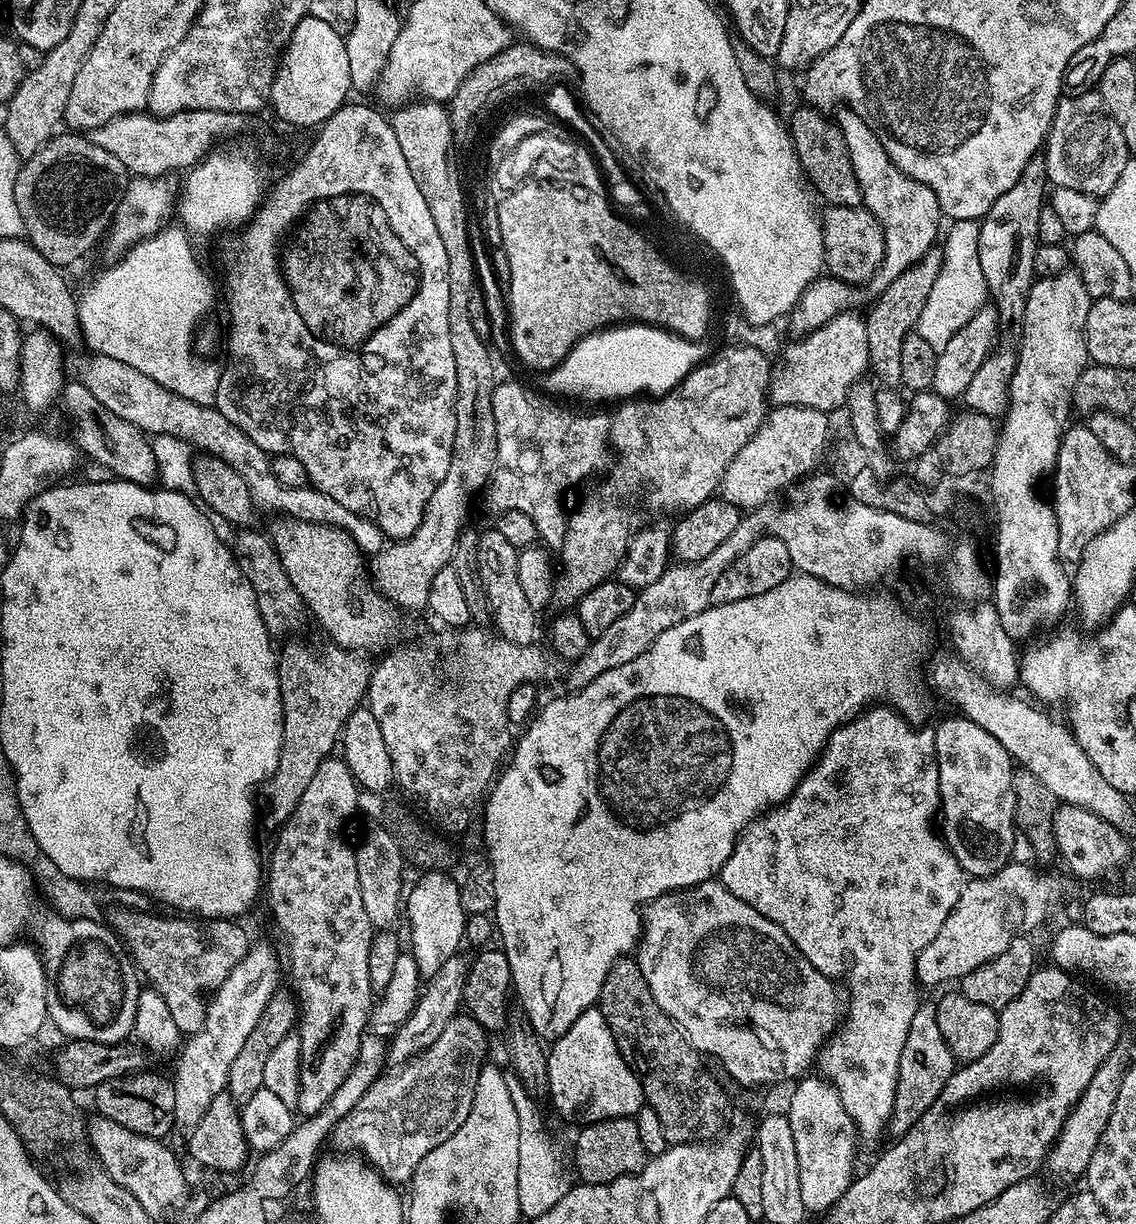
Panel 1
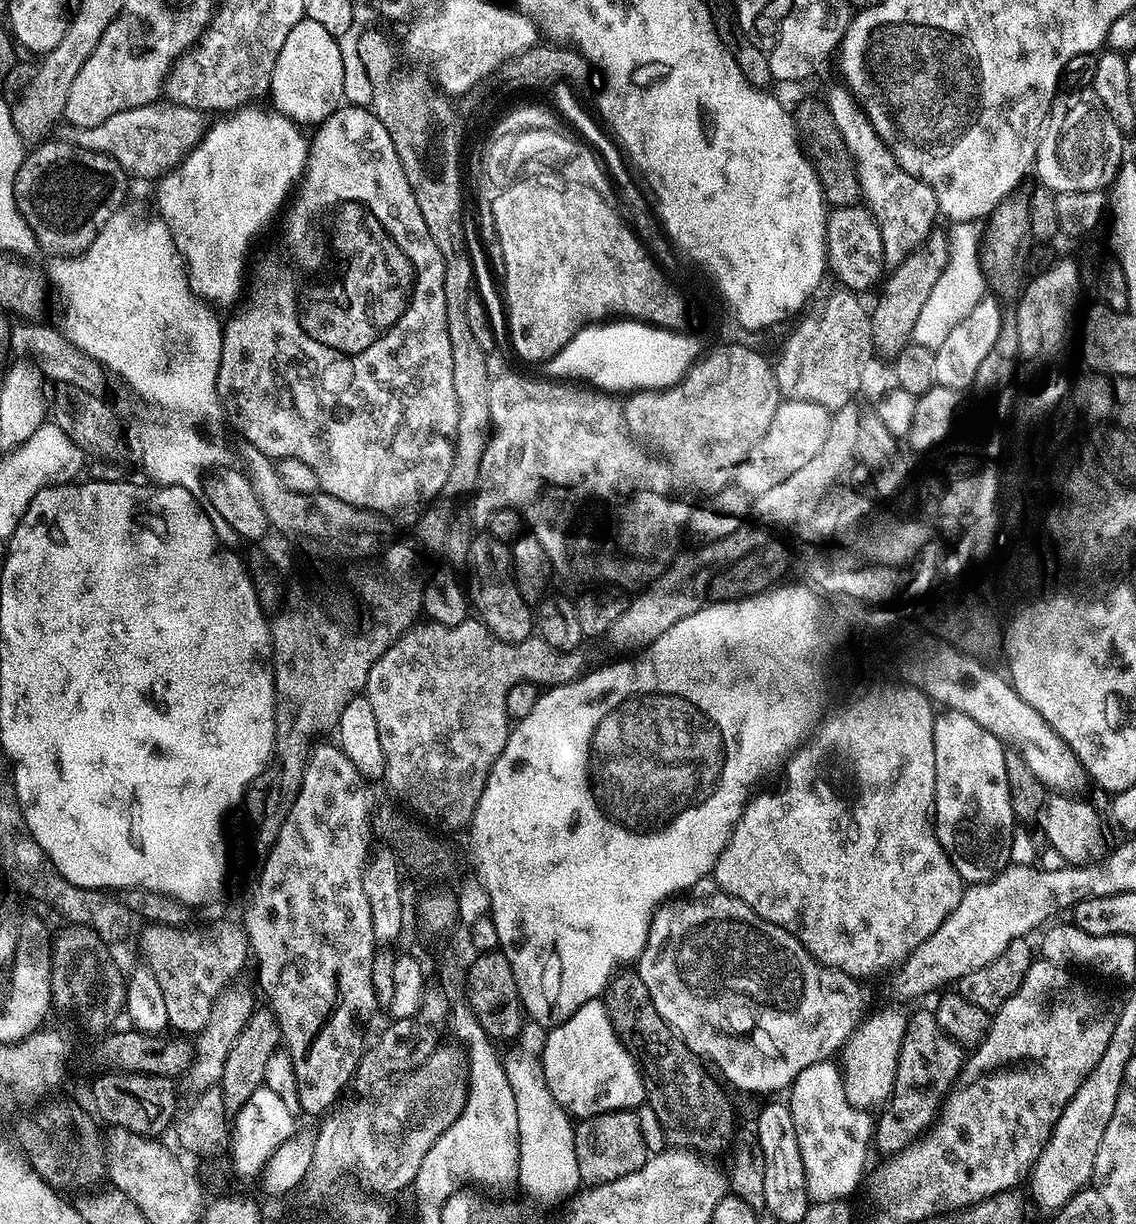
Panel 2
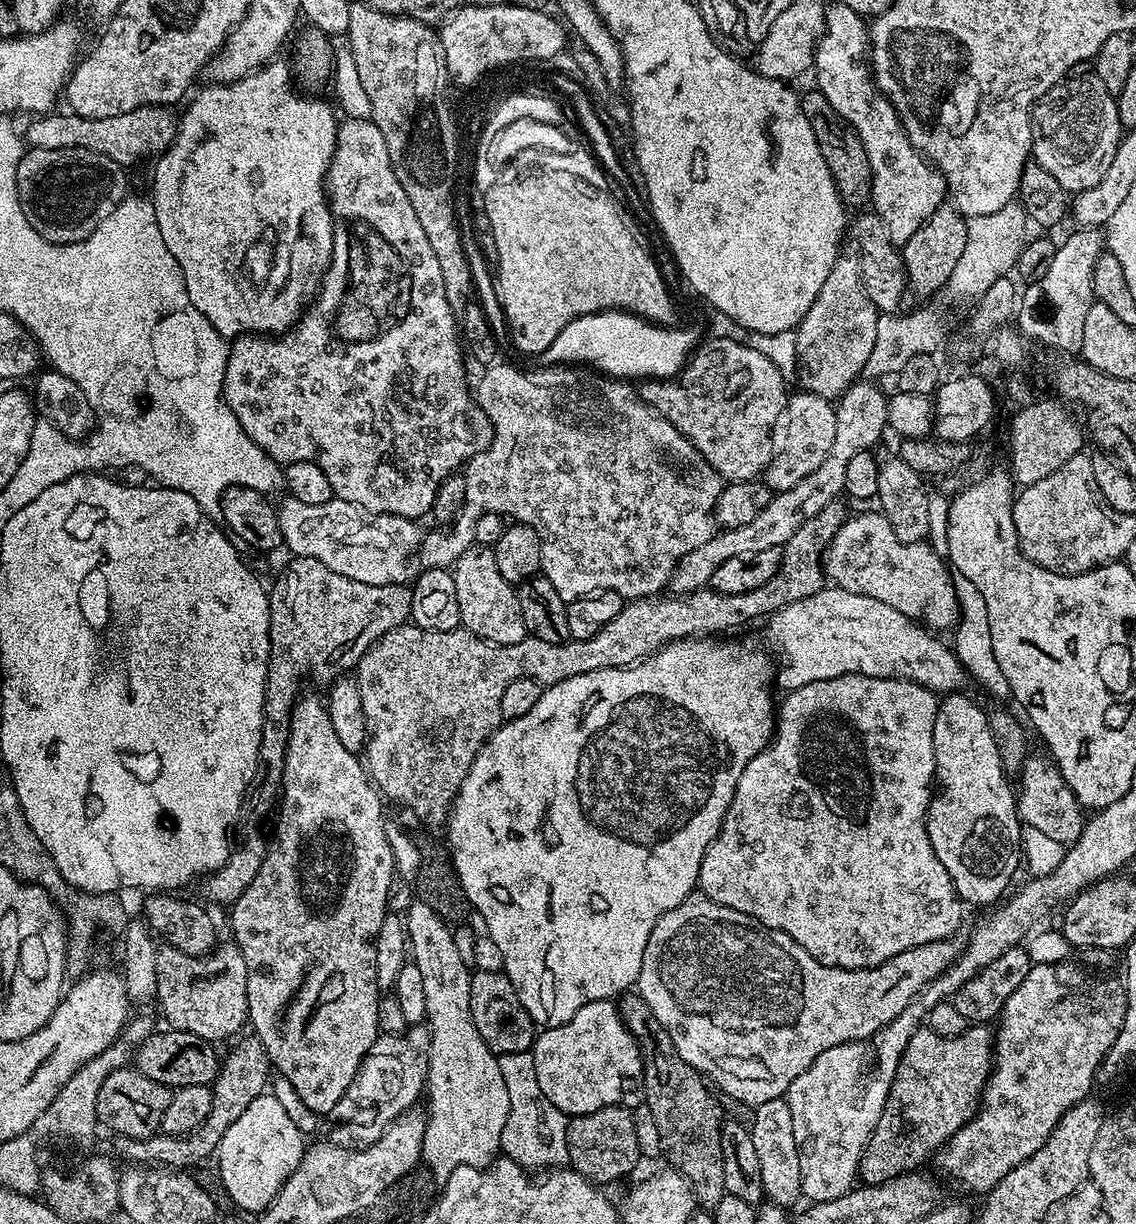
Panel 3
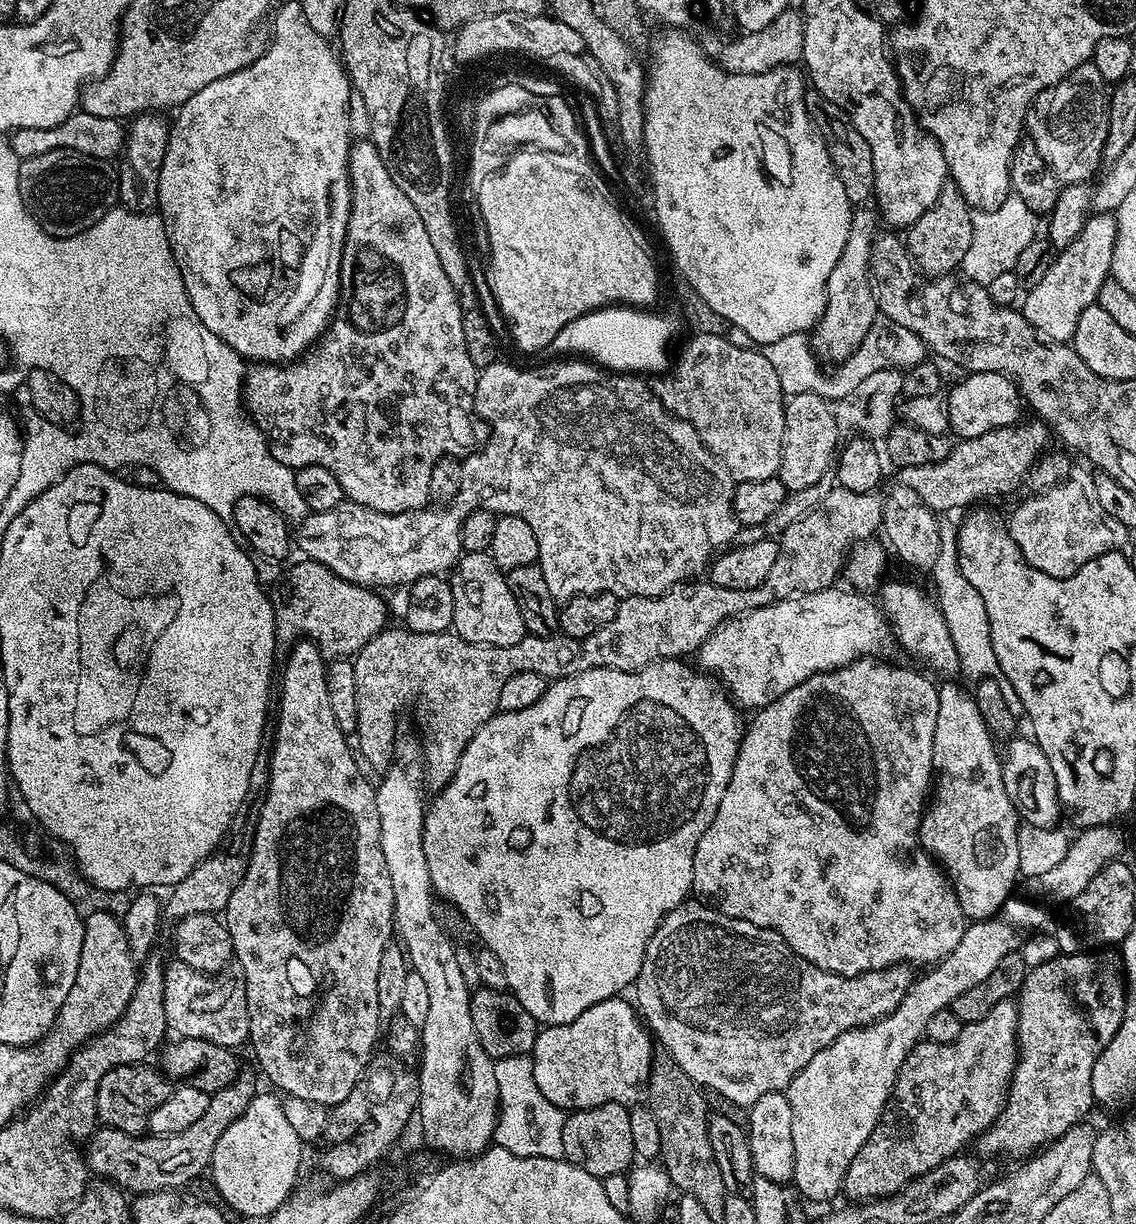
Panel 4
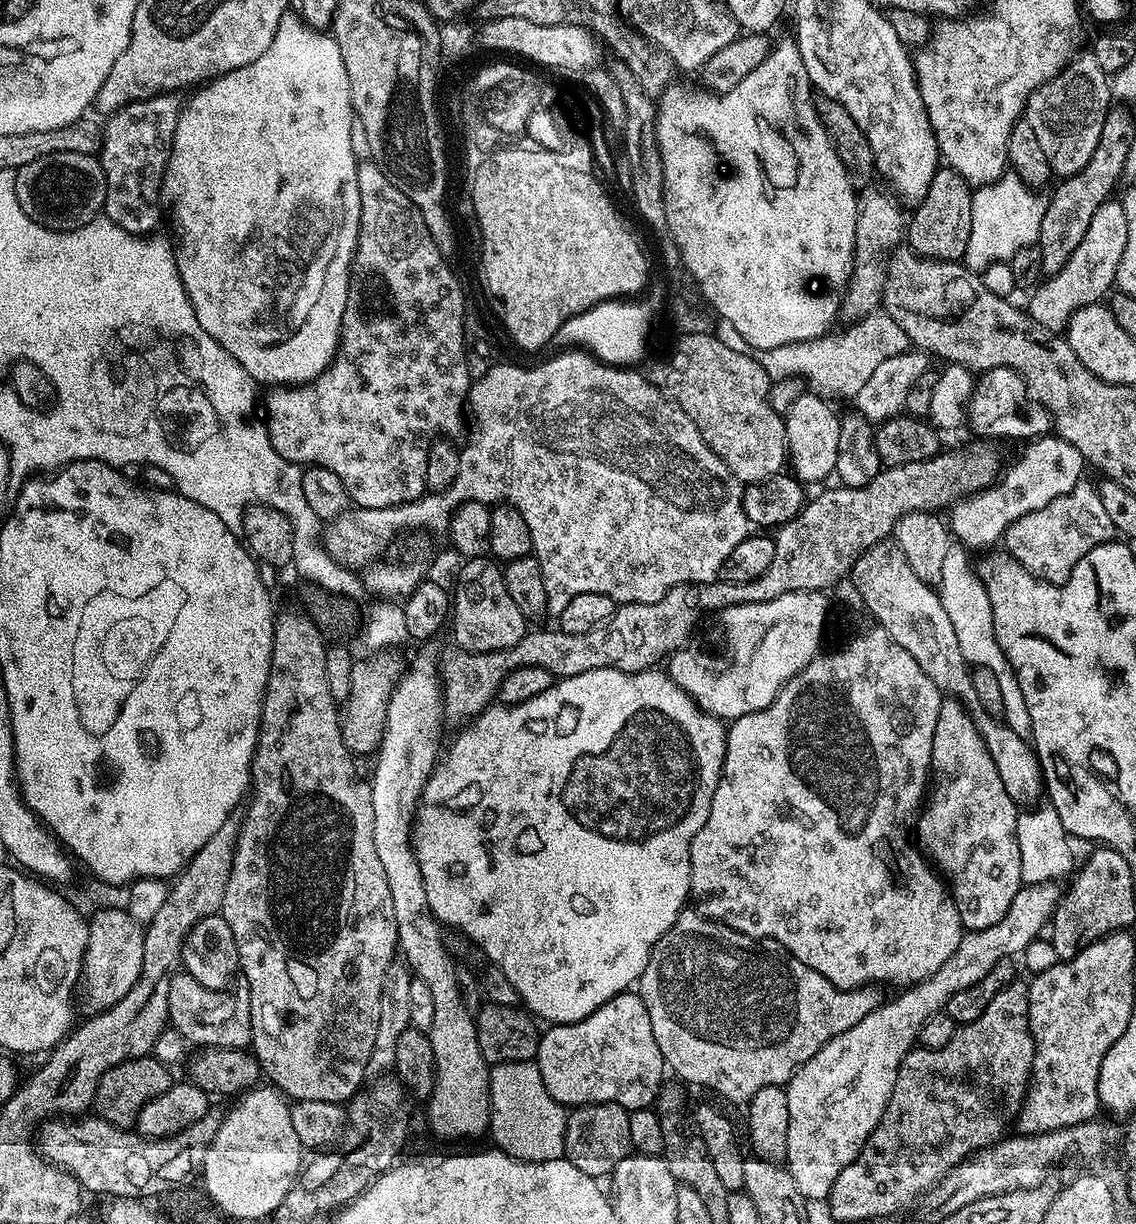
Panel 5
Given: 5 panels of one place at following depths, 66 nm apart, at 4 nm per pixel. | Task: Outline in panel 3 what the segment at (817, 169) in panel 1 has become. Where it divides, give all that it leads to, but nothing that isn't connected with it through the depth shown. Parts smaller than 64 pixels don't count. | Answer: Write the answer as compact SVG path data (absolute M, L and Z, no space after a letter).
M818 90L803 93L800 105L802 114L806 114L806 122L810 122L810 130L814 130L814 138L818 138L818 146L822 150L822 158L826 158L826 166L830 166L830 178L834 178L834 186L840 195L840 201L849 209L863 209L872 199L872 171L866 158L866 150L856 133L847 127L840 116L826 102L826 98Z

